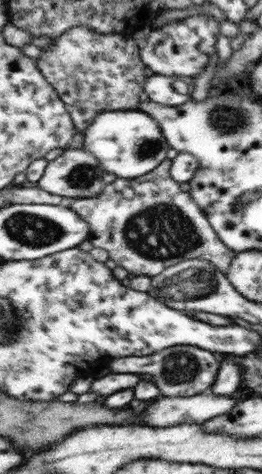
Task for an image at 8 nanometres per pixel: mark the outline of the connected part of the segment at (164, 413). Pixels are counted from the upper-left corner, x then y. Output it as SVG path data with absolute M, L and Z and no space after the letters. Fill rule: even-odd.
M205 392L191 398L161 398L145 410L145 422L149 426L179 426L179 424L203 424L211 418L223 416L235 408L235 398Z

